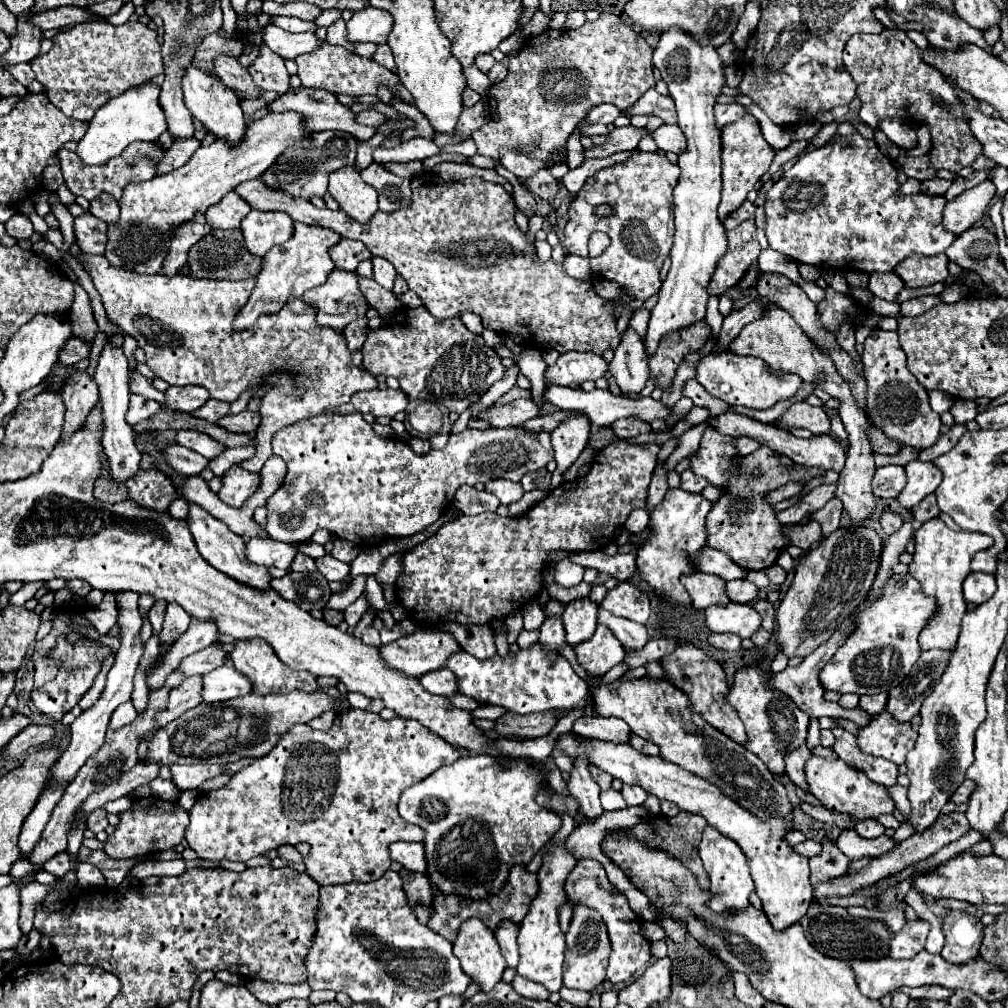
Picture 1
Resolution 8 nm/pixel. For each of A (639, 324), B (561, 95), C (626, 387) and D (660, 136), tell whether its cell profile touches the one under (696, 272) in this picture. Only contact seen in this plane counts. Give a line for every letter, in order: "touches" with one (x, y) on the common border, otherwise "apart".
A: touches (647, 323)
B: touches (651, 58)
C: touches (644, 347)
D: touches (685, 137)

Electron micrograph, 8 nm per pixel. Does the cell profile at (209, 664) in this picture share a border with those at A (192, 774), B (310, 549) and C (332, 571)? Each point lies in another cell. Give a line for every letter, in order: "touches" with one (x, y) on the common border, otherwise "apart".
A: apart
B: apart
C: apart

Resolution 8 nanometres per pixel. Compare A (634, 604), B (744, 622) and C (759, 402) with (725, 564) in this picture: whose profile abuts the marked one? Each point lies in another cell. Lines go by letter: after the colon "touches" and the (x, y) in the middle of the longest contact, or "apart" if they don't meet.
A: apart
B: apart
C: apart

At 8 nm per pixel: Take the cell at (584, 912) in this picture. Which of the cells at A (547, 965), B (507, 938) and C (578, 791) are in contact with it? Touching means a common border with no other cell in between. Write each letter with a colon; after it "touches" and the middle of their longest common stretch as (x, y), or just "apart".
A: touches (563, 960)
B: apart
C: apart

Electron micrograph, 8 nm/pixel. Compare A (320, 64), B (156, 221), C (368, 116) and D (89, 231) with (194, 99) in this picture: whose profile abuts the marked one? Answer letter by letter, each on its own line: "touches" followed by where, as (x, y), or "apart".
A: apart
B: touches (237, 143)
C: apart
D: apart

